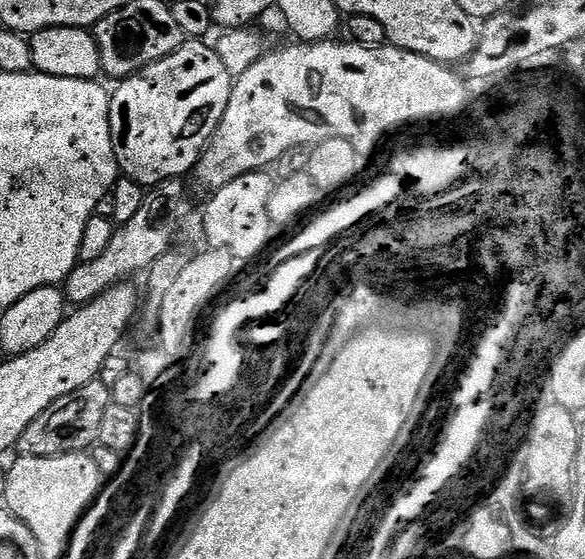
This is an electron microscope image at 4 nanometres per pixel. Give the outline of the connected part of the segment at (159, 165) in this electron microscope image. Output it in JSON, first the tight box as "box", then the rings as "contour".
{"box":[109,38,234,186],"contour":[[[197,38],[186,39],[184,44],[180,44],[174,52],[167,54],[167,58],[163,58],[159,62],[155,62],[151,66],[147,66],[141,72],[128,76],[126,80],[120,81],[116,85],[117,89],[112,89],[109,98],[109,125],[111,126],[111,138],[113,139],[113,157],[117,160],[117,167],[122,177],[130,176],[137,184],[149,184],[148,186],[160,185],[162,180],[171,180],[174,178],[184,177],[184,172],[192,173],[197,167],[197,159],[201,157],[205,151],[206,144],[213,137],[213,132],[219,126],[219,122],[223,118],[223,114],[227,110],[227,102],[229,95],[233,89],[234,77],[227,74],[227,70],[219,62],[216,51],[212,47],[209,48]]]}

